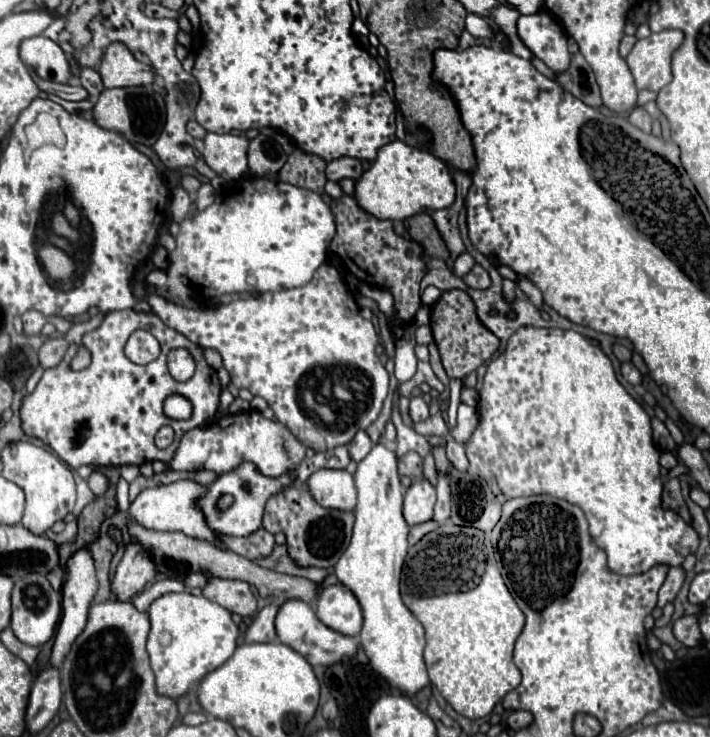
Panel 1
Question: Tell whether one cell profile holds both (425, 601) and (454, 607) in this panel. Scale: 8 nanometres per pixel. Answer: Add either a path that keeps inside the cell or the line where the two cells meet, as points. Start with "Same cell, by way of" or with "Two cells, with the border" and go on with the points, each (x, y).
Same cell, by way of (439, 601)

